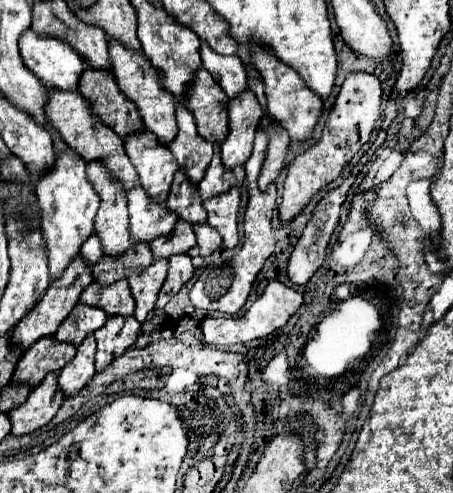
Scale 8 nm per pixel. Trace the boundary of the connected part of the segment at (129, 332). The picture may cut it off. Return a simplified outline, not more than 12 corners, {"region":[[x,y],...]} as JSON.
{"region":[[110,317],[94,333],[96,371],[104,371],[136,343],[134,317]]}

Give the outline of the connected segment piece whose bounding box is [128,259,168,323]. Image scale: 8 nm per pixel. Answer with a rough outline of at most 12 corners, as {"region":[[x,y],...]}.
{"region":[[166,259],[128,279],[140,323],[154,309],[168,273]]}

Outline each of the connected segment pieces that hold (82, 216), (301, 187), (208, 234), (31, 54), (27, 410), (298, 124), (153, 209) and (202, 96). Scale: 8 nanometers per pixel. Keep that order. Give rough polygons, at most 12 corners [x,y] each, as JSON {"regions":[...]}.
{"regions":[[[58,155],[36,183],[48,273],[58,279],[94,231],[86,163]],[[350,73],[316,145],[288,167],[286,225],[336,181],[380,119],[380,81]],[[208,223],[196,225],[190,257],[206,257],[222,247],[220,233]],[[28,29],[24,65],[52,91],[76,91],[84,63],[64,41]],[[48,375],[8,413],[12,435],[28,435],[52,421],[64,397]],[[256,45],[268,117],[292,143],[308,141],[322,115],[292,67]],[[142,187],[128,191],[132,243],[168,235],[178,217],[152,203]],[[206,69],[186,93],[198,133],[210,143],[228,135],[228,97]]]}

